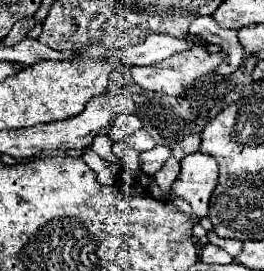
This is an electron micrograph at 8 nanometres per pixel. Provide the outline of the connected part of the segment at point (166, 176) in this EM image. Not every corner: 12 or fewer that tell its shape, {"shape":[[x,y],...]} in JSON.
{"shape":[[174,157],[166,159],[164,167],[154,175],[162,189],[162,201],[168,197],[170,183],[180,173],[180,163]]}

